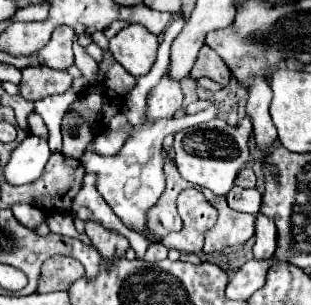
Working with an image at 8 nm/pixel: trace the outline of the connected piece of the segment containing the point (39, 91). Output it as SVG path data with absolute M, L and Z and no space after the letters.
M25 67L19 83L19 95L27 101L39 101L47 95L61 95L71 87L71 75L49 67Z

